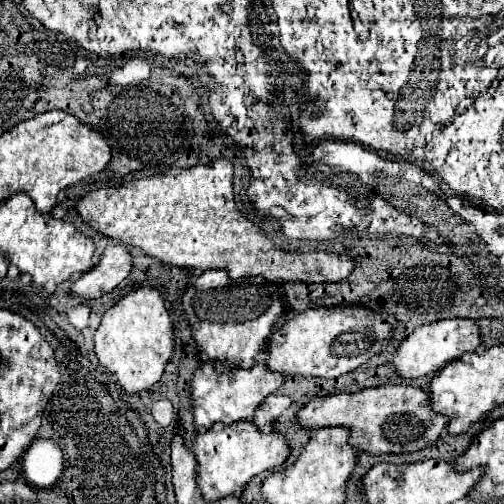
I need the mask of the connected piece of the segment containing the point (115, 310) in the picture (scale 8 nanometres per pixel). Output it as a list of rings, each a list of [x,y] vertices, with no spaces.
[[[143,287],[125,295],[103,315],[93,339],[95,355],[104,367],[111,369],[127,393],[139,393],[161,379],[173,351],[171,335],[173,327],[163,299],[155,289]]]

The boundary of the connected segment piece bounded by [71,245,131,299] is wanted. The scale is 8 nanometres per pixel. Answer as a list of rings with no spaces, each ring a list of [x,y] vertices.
[[[109,245],[101,255],[101,263],[71,285],[71,295],[79,299],[97,299],[115,289],[131,271],[131,255],[125,245]]]

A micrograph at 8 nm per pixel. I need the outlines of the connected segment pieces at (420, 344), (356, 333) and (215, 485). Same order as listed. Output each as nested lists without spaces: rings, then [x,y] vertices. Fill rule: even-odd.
[[[445,319],[445,321],[435,321],[429,325],[417,327],[409,337],[399,341],[399,345],[393,351],[393,367],[397,373],[405,379],[417,379],[423,375],[437,373],[443,369],[445,363],[459,359],[463,353],[471,353],[481,345],[479,341],[479,329],[477,323],[471,319]]]
[[[353,305],[351,307],[313,307],[295,317],[291,317],[283,327],[275,329],[269,337],[267,369],[279,371],[283,375],[303,375],[303,377],[341,377],[373,355],[381,353],[389,341],[389,327],[393,319],[373,313],[369,309]]]
[[[241,421],[233,425],[213,425],[209,431],[199,433],[193,443],[193,453],[197,457],[197,487],[205,501],[217,501],[233,493],[241,493],[245,483],[277,465],[289,457],[289,447],[279,433],[259,433],[251,421]]]

